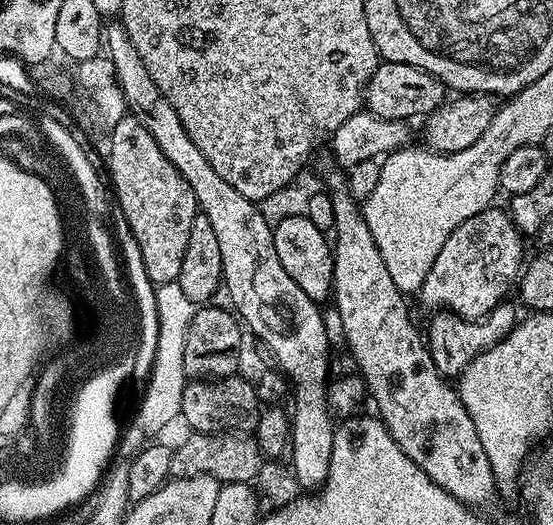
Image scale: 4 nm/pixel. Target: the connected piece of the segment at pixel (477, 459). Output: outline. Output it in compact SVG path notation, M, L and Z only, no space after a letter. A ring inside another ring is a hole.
M346 185L337 186L331 193L335 204L335 235L337 234L337 242L335 238L333 246L331 302L337 305L337 318L341 321L345 342L361 369L360 377L368 393L370 390L377 401L376 413L380 421L395 440L395 444L399 444L401 451L419 468L423 468L423 472L427 472L427 476L431 476L431 480L435 480L439 488L470 508L491 505L497 498L499 483L493 475L487 452L483 452L483 440L479 440L479 432L461 402L460 393L445 383L448 382L446 375L435 364L430 343L423 337L422 331L421 334L417 331L417 326L409 315L409 306L405 303L406 295L395 284L395 280L391 280L391 272L387 272L387 264L383 264L383 256L375 244L375 236L371 236L371 228L367 228L365 215L358 203L349 195Z

